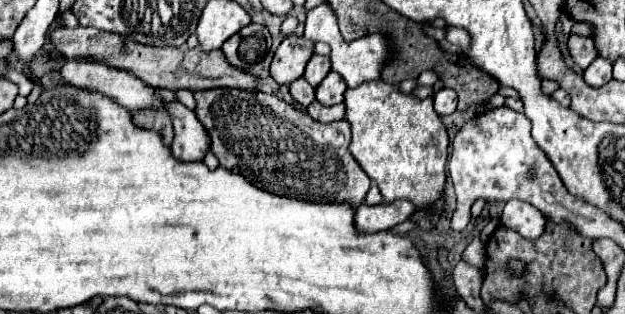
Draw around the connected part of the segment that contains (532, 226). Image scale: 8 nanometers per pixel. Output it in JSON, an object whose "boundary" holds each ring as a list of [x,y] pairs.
{"boundary":[[[509,200],[501,214],[503,226],[519,232],[527,238],[539,238],[547,224],[547,218],[531,204],[521,200]]]}

